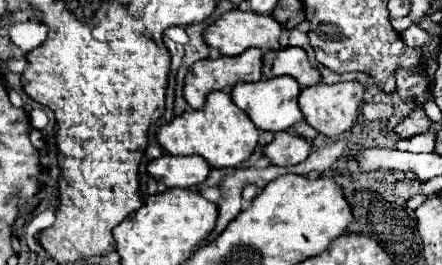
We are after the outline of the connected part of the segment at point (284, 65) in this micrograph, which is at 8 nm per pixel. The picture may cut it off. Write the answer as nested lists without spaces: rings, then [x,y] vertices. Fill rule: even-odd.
[[[284,47],[278,51],[266,51],[262,73],[264,73],[264,79],[290,75],[302,87],[310,87],[322,81],[320,71],[310,63],[306,51],[300,47]]]

